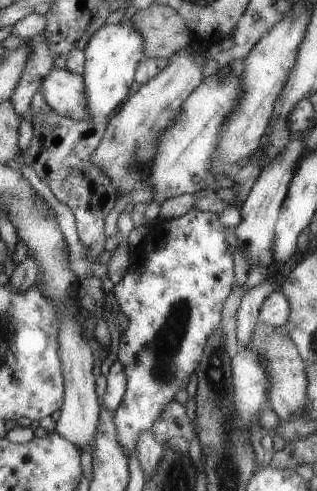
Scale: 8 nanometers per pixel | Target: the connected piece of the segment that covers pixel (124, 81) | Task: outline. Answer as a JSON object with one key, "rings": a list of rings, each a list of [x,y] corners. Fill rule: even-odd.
{"rings":[[[131,20],[105,25],[84,48],[85,108],[93,119],[110,118],[128,100],[138,66],[145,59],[144,38],[131,24]]]}

